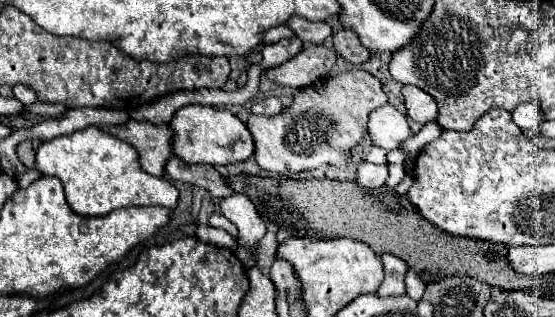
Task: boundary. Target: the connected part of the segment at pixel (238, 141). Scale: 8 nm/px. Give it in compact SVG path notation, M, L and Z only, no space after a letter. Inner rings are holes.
M184 106L170 120L170 128L174 132L172 150L188 164L234 164L254 154L252 134L246 124L228 110L218 110L214 106Z

